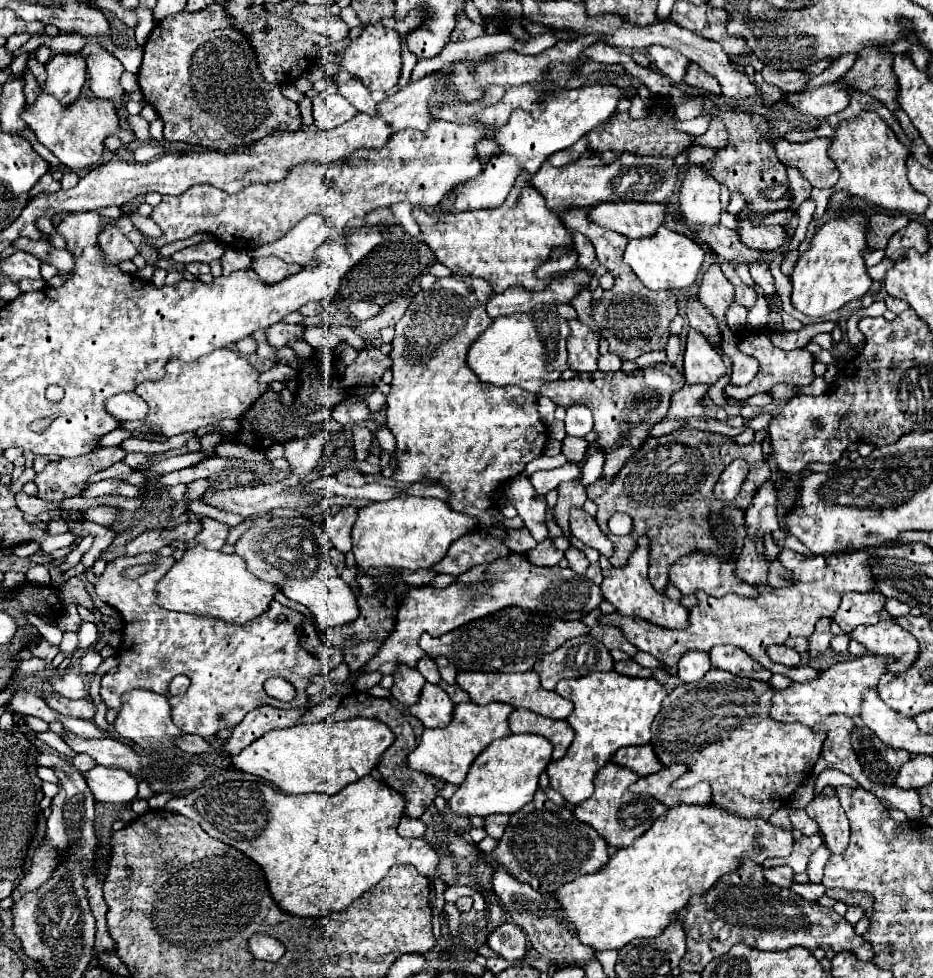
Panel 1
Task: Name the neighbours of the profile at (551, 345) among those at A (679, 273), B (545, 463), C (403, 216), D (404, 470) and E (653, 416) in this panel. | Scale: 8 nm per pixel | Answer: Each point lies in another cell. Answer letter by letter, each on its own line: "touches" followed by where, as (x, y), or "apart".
A: apart
B: apart
C: apart
D: touches (485, 382)
E: touches (546, 384)

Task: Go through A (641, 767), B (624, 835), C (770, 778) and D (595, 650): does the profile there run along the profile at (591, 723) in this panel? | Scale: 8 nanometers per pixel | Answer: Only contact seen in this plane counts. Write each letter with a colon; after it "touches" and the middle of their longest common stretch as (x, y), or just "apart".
A: touches (627, 746)
B: touches (593, 785)
C: touches (655, 717)
D: touches (581, 676)

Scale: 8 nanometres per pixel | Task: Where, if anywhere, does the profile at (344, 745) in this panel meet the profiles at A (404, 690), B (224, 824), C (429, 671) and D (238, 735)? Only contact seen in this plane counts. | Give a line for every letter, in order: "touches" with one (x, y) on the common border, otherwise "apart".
A: apart
B: touches (311, 792)
C: apart
D: touches (259, 737)

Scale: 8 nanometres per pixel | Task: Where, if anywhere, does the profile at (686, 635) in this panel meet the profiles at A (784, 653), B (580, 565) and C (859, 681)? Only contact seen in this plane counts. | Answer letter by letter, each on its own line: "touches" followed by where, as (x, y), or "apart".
A: touches (777, 662)
B: apart
C: touches (806, 679)

